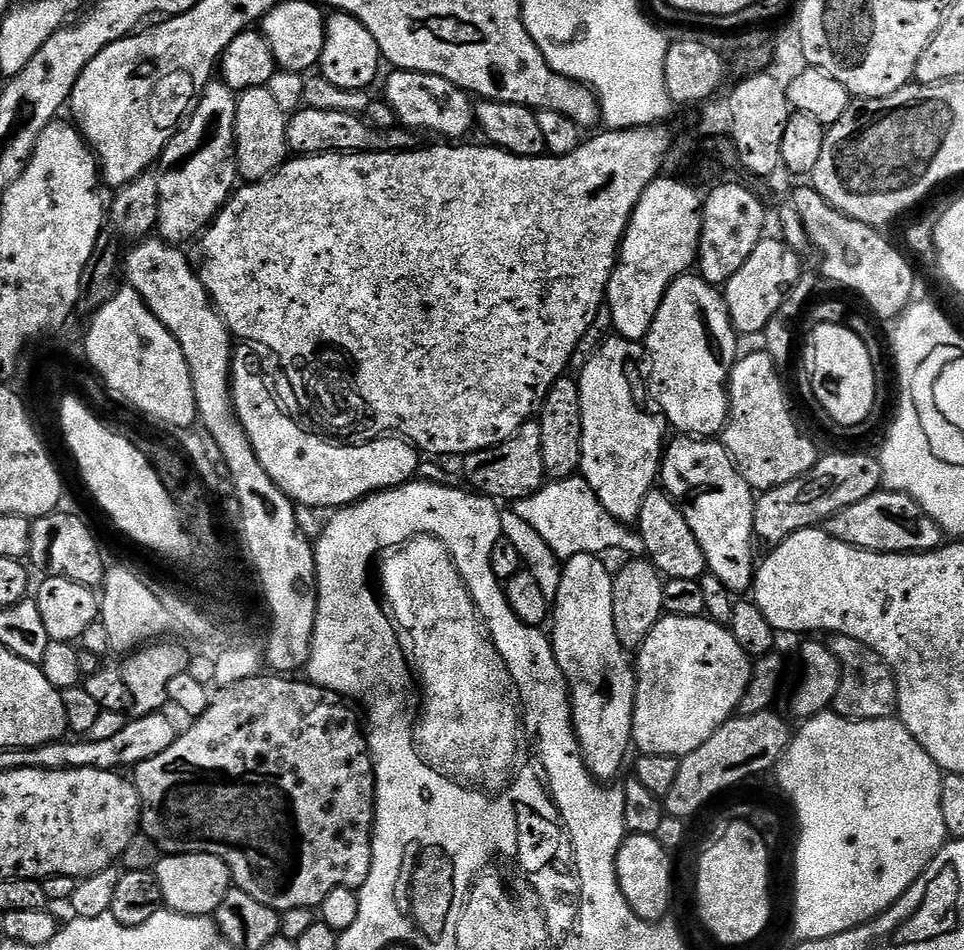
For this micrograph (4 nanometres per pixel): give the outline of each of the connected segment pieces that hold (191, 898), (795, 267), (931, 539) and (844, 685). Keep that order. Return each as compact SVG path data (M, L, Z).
M174 852L161 855L154 871L158 890L162 890L163 907L169 912L187 916L215 917L218 906L222 906L222 898L226 898L226 894L234 886L226 862L205 852Z
M762 238L758 246L754 246L754 254L746 258L742 270L738 270L722 288L732 326L741 337L763 333L766 322L774 318L789 292L801 283L799 254L791 252L780 240L768 239Z
M881 490L870 494L870 498L862 498L862 502L854 502L854 506L846 506L846 510L838 510L826 521L826 531L838 542L846 542L855 548L865 548L867 552L932 552L945 543L946 537L930 514L918 506L905 492L889 492Z
M840 638L835 641L834 655L841 661L840 685L834 701L834 711L848 720L883 720L897 711L896 676L888 663L874 650L856 640Z

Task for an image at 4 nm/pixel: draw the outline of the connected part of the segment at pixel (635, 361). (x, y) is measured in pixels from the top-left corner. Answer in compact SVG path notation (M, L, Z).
M613 335L605 339L595 354L584 361L579 369L580 405L582 406L582 458L579 475L598 494L598 502L614 514L624 524L632 526L639 521L640 507L650 489L657 487L660 475L660 462L666 447L664 435L670 432L670 425L664 419L664 413L650 399L646 387L646 372L640 369L640 359L646 356L643 343L623 340Z

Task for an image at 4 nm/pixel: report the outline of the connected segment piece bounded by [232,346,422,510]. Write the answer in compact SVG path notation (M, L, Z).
M247 346L237 347L232 354L232 406L254 446L254 454L258 454L258 462L297 505L315 510L346 508L373 492L409 483L420 468L421 453L403 438L386 436L369 444L331 444L321 436L306 434L280 407L266 383L261 361Z

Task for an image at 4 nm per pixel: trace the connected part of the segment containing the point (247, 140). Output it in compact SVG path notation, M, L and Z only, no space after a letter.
M247 88L236 98L236 171L244 182L266 180L289 159L288 116L278 107L278 101L267 88Z

